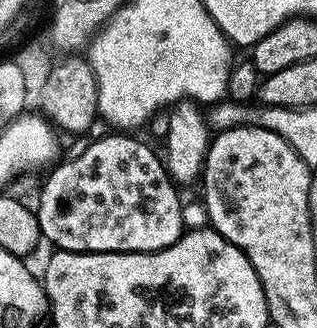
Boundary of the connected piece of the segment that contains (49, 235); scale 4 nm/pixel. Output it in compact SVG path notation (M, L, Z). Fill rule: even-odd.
M109 135L113 136L91 141L74 160L62 159L48 173L41 197L35 203L42 237L63 252L154 252L171 246L183 235L178 185L170 180L162 157L136 140L136 135Z

